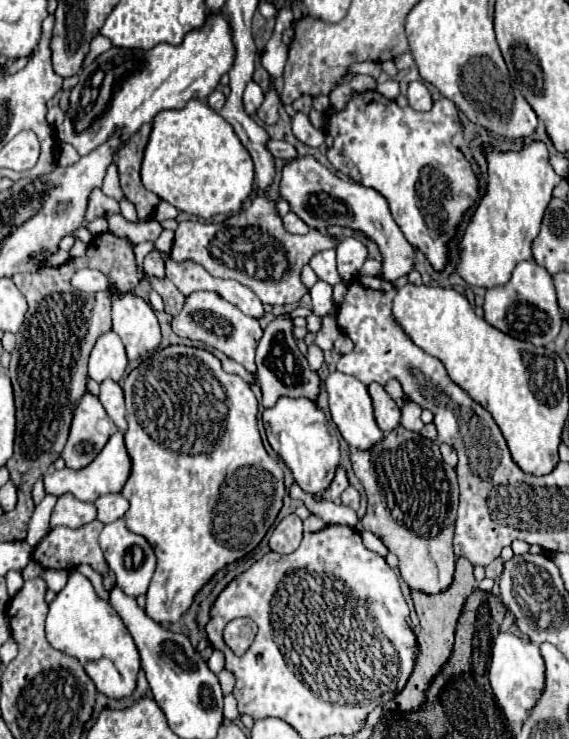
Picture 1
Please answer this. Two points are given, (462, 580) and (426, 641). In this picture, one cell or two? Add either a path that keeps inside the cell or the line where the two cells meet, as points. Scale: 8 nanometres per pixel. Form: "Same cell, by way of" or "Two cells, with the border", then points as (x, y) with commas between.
Same cell, by way of (441, 611)

